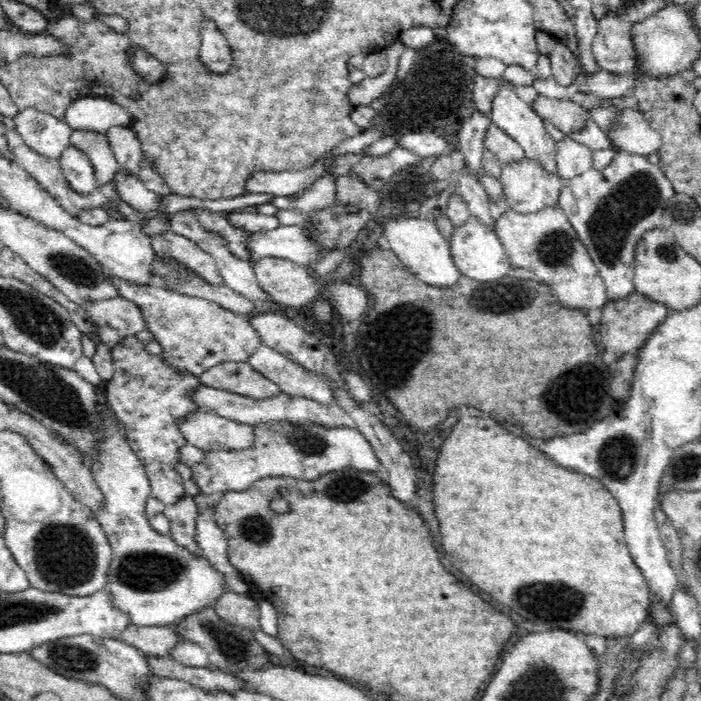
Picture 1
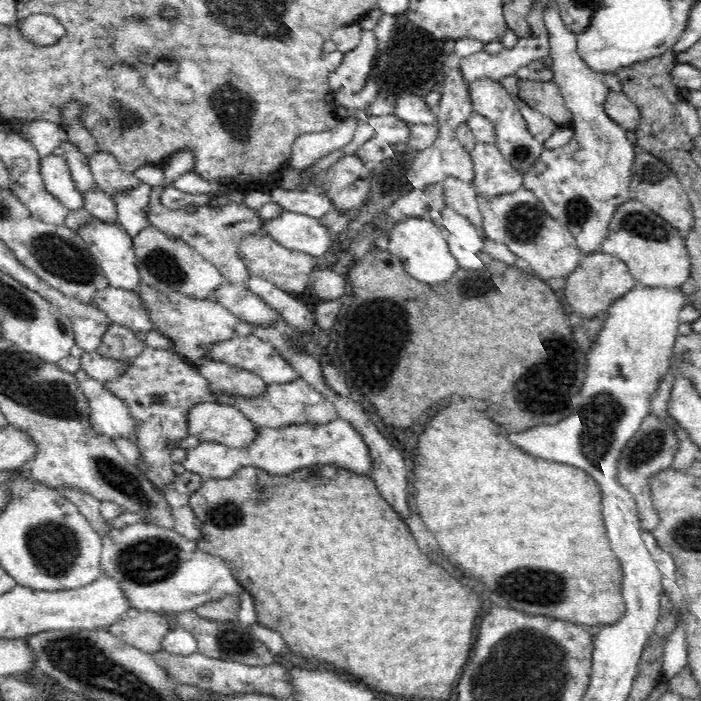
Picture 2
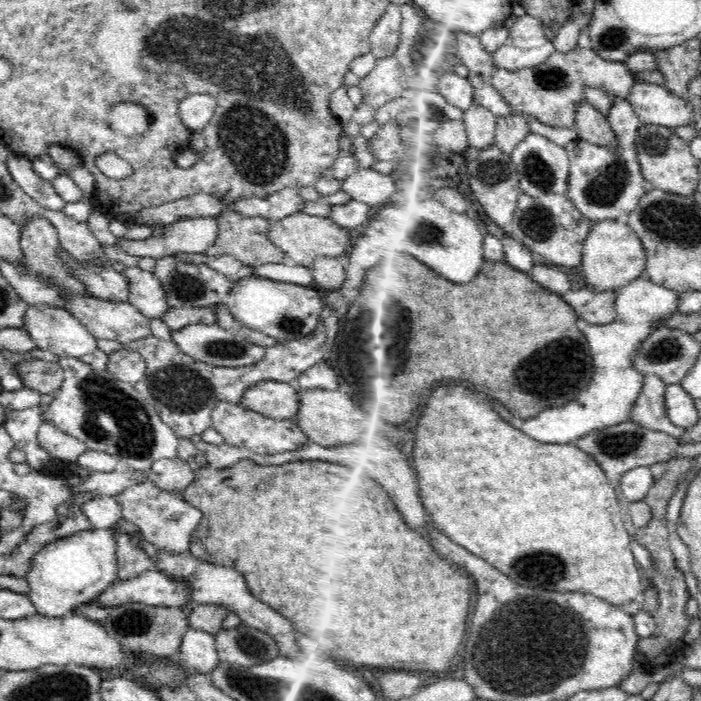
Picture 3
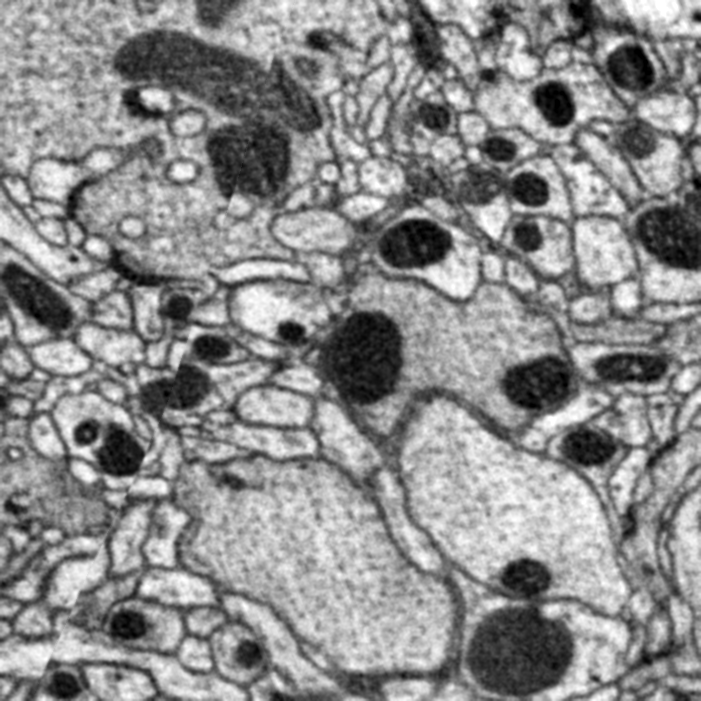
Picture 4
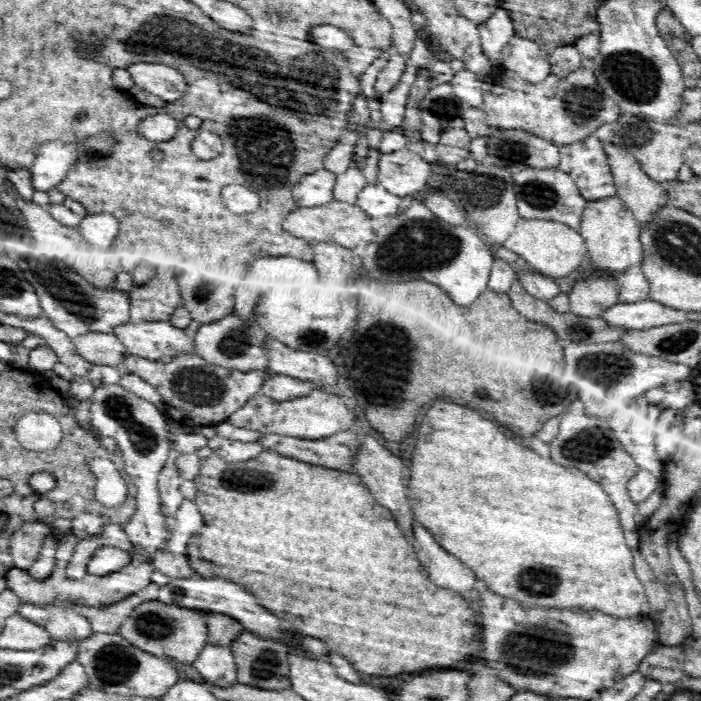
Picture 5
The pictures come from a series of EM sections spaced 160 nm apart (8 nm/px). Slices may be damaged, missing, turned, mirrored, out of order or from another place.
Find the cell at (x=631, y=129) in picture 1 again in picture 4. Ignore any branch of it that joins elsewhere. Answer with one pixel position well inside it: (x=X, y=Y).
(x=671, y=113)

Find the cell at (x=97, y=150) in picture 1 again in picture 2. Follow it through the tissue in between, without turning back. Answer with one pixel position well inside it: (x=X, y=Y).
(x=80, y=167)

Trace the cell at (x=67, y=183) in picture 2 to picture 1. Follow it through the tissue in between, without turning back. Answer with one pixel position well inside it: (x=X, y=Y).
(x=79, y=172)

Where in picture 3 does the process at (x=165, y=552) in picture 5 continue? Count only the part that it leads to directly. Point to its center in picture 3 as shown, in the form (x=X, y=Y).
(x=165, y=518)

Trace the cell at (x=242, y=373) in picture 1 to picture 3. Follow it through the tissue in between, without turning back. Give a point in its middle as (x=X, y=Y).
(x=278, y=400)

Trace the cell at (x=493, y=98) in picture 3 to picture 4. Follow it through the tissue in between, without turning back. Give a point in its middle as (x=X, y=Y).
(x=456, y=48)

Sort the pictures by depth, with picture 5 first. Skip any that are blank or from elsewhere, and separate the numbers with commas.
5, 4, 3, 2, 1

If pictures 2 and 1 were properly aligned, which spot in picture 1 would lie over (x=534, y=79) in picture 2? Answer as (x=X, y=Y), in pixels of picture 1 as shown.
(x=563, y=108)

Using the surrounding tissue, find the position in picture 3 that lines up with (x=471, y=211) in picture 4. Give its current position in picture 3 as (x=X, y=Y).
(x=482, y=204)

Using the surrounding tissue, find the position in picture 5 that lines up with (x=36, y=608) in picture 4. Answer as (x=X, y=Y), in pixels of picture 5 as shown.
(x=59, y=590)

